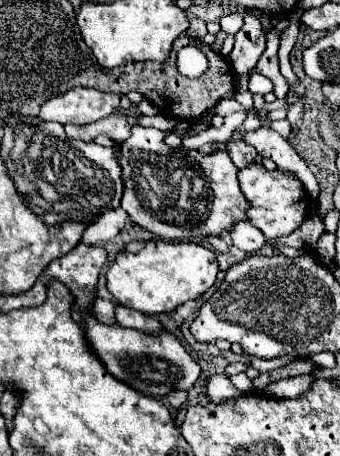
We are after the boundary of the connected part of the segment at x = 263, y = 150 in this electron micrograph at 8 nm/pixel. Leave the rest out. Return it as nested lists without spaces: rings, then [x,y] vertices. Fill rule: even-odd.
[[[257,128],[251,132],[243,132],[241,138],[251,144],[259,154],[263,154],[265,158],[271,158],[280,169],[288,170],[300,178],[306,189],[308,196],[312,200],[317,200],[319,196],[319,185],[314,174],[309,170],[307,164],[299,157],[289,146],[289,142],[279,136],[277,132],[273,132],[271,128]]]

